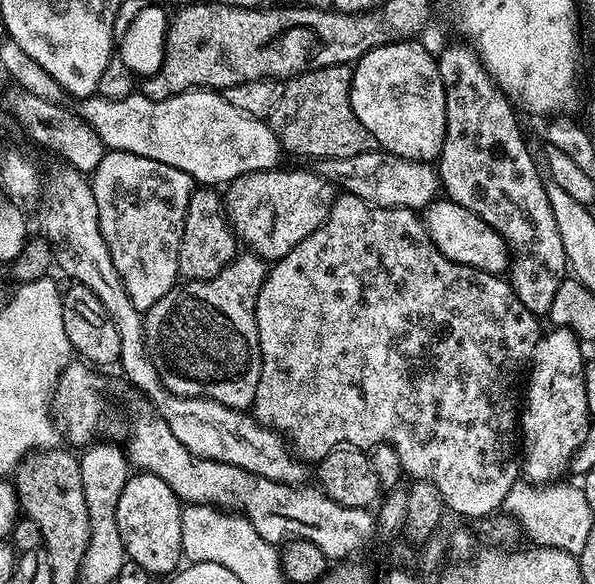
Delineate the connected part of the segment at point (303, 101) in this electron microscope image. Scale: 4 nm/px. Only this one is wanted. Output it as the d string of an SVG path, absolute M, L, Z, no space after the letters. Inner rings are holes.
M337 64L320 70L302 72L285 81L280 102L268 117L268 123L283 149L294 156L313 158L352 158L356 154L373 152L378 148L376 138L362 125L352 110L350 101L349 64Z

